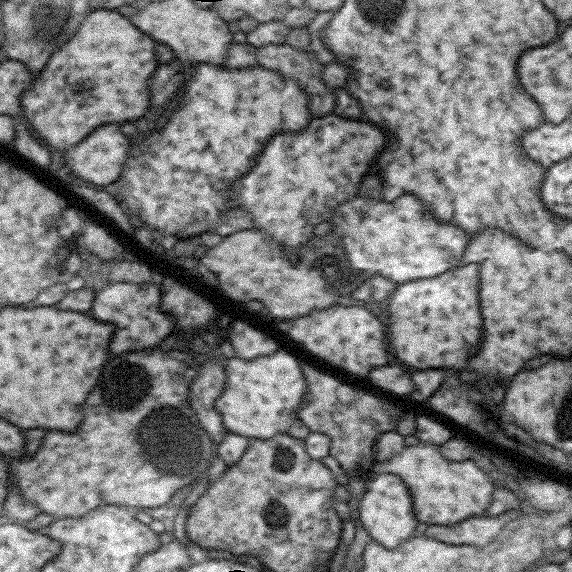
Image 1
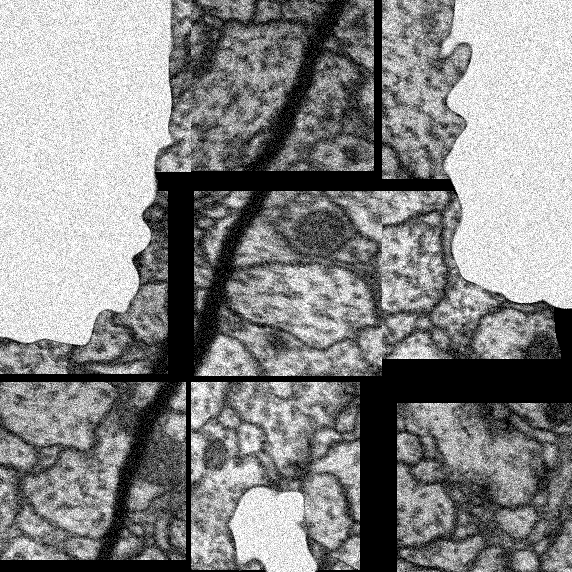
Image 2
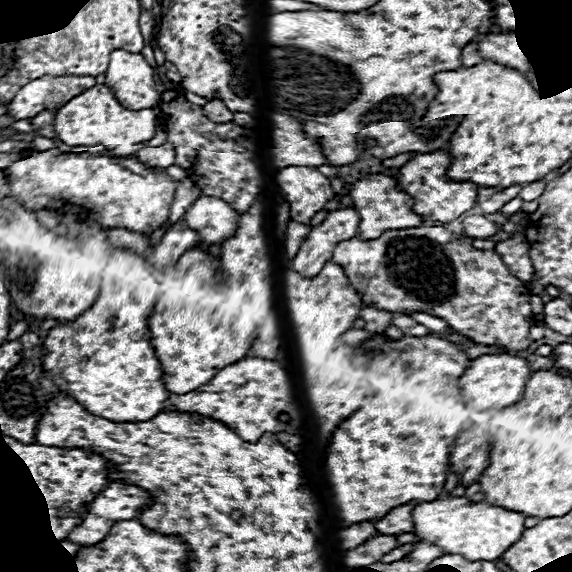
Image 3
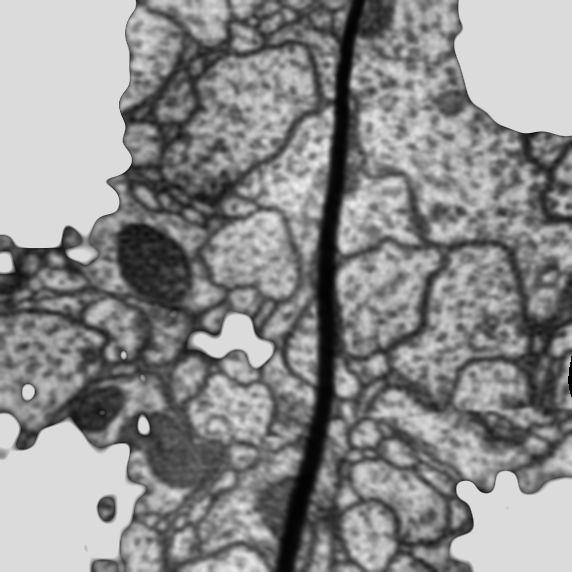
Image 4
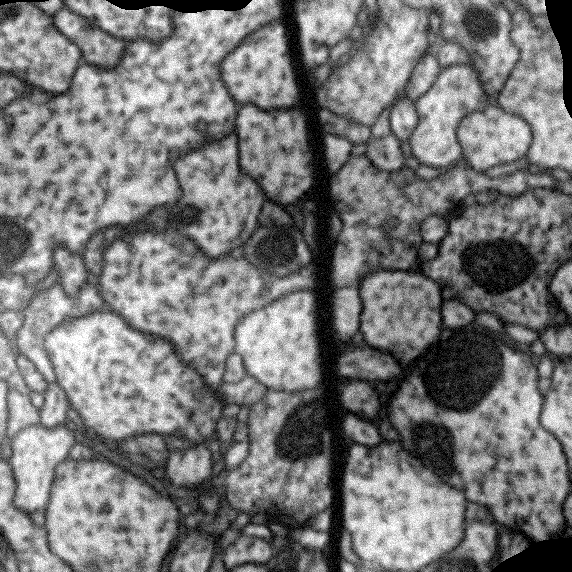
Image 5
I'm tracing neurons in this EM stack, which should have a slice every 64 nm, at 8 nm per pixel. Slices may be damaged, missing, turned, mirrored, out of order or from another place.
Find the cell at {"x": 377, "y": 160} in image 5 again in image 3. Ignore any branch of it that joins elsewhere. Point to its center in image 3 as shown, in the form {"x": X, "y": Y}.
{"x": 185, "y": 153}

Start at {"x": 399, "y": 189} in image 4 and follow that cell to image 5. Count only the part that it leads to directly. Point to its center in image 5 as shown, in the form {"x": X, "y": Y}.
{"x": 219, "y": 209}

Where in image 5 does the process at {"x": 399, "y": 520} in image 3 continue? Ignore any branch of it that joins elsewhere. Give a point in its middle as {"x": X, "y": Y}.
{"x": 53, "y": 413}

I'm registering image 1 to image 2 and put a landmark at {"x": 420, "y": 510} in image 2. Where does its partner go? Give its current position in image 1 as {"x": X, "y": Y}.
{"x": 453, "y": 486}

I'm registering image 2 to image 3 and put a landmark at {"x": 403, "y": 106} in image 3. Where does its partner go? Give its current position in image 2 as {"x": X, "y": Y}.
{"x": 123, "y": 424}

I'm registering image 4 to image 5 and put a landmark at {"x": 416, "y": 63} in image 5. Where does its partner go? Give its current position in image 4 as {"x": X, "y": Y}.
{"x": 452, "y": 473}

